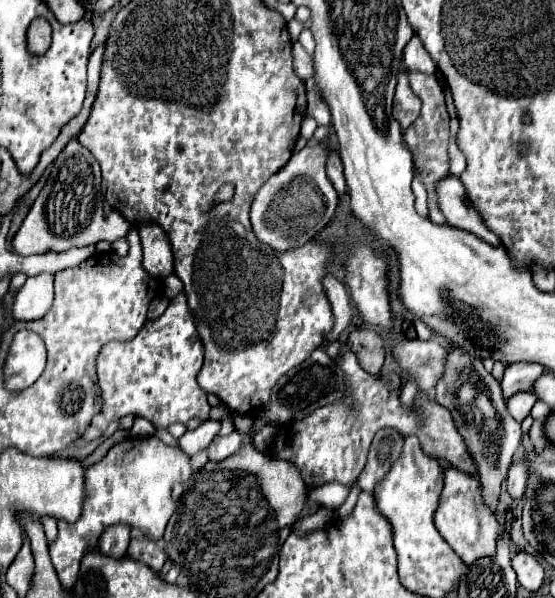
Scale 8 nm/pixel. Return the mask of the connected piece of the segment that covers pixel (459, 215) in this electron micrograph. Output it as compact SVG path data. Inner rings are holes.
M448 175L448 179L442 179L440 183L436 183L436 193L448 225L470 231L490 245L500 245L500 239L494 237L494 233L480 219L480 213L468 201L464 185L460 183L458 177Z

